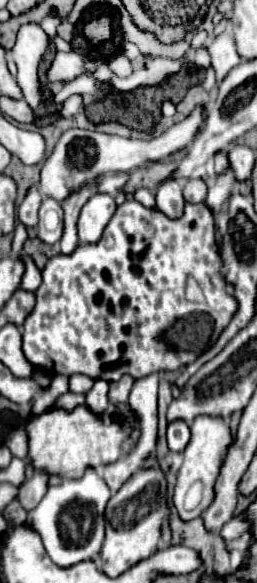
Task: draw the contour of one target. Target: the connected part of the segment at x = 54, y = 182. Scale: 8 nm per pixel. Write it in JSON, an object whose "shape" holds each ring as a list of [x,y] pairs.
{"shape":[[[200,106],[186,116],[182,122],[170,126],[168,132],[164,132],[158,138],[152,138],[148,142],[144,140],[128,140],[128,138],[120,138],[120,136],[108,136],[108,134],[100,134],[94,130],[82,130],[82,128],[72,128],[68,132],[64,132],[54,148],[54,152],[46,158],[44,166],[42,166],[42,174],[40,174],[40,190],[42,194],[62,202],[70,192],[78,190],[84,184],[94,182],[98,176],[106,174],[106,172],[128,172],[136,166],[146,166],[148,162],[156,162],[180,148],[186,148],[192,144],[200,124],[202,124],[202,114],[200,114]]]}

